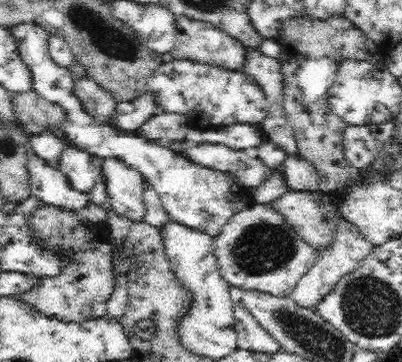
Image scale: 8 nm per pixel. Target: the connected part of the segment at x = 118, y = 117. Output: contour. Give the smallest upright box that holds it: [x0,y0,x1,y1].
[111,92,156,132]

